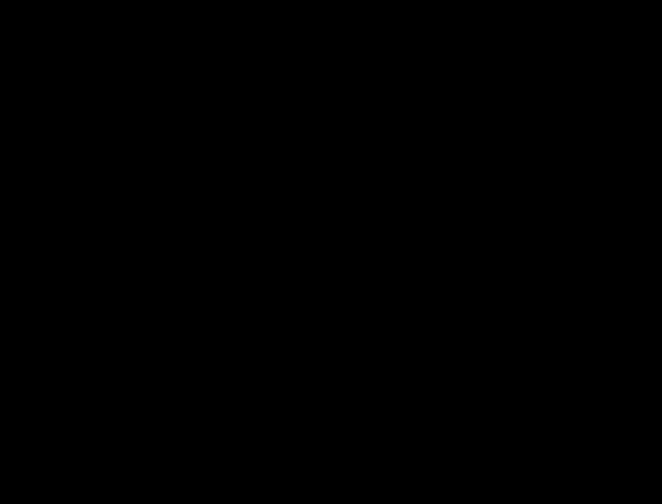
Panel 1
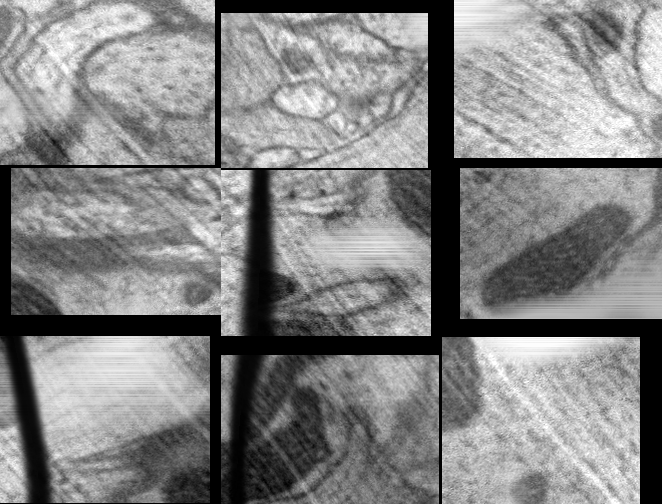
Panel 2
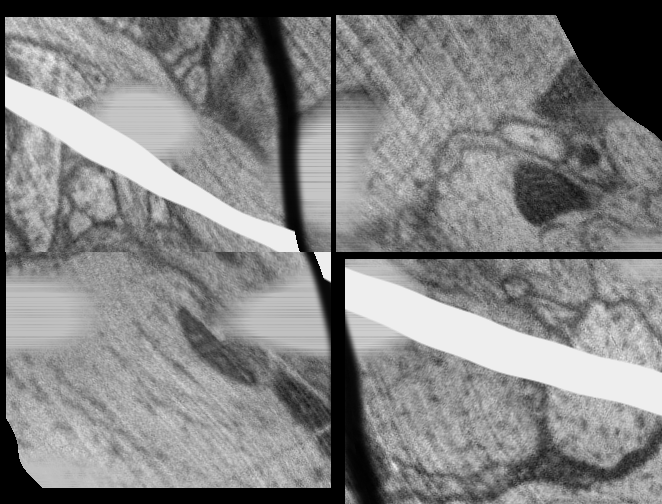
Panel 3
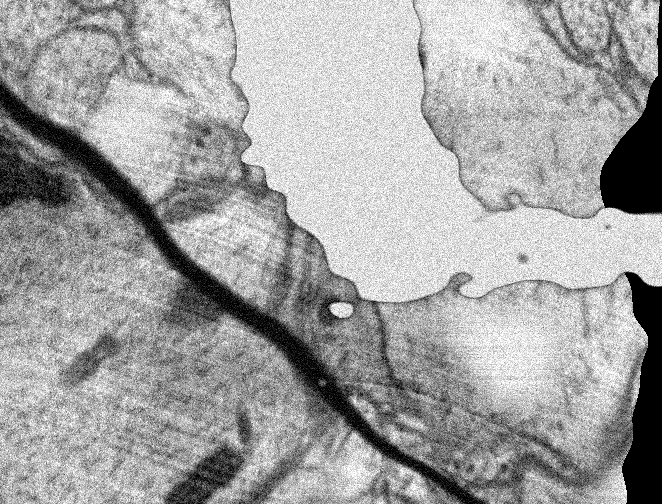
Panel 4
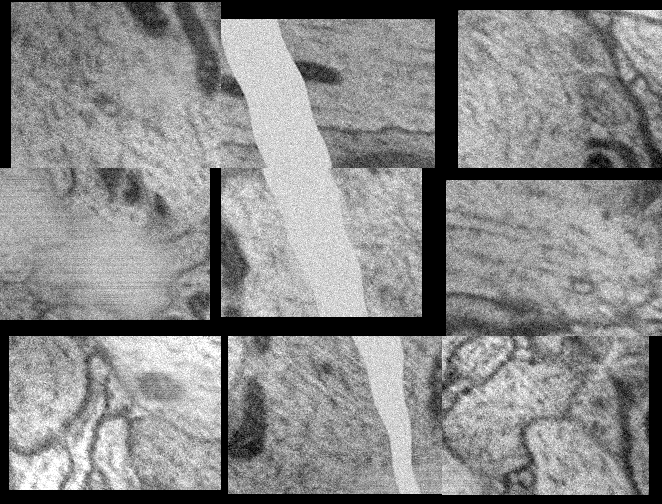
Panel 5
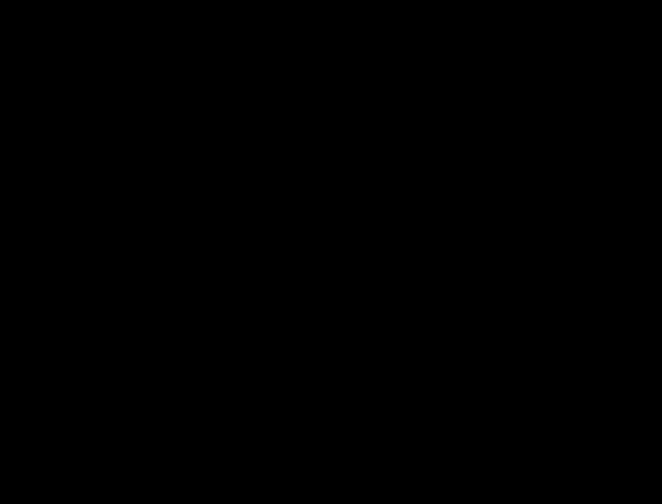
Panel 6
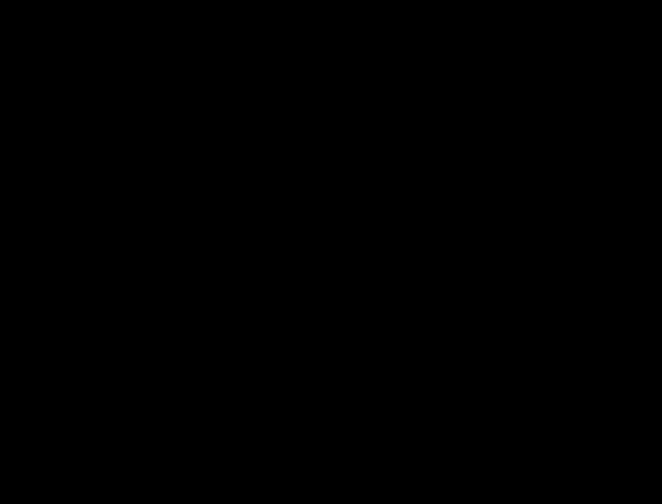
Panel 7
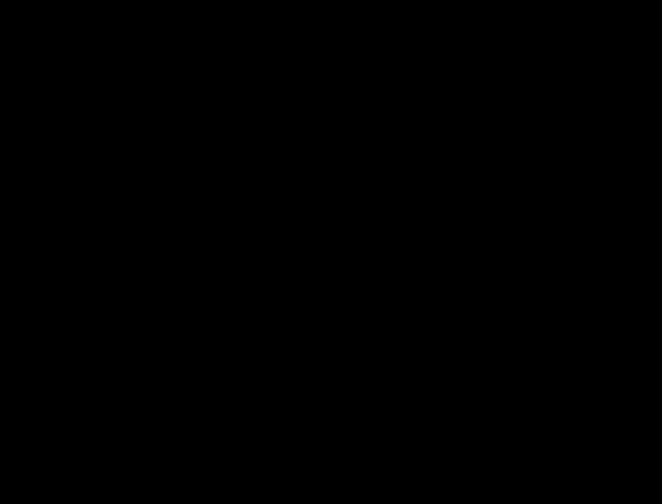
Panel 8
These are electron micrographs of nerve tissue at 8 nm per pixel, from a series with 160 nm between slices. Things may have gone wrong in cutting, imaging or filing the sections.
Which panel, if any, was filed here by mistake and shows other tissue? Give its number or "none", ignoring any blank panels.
none

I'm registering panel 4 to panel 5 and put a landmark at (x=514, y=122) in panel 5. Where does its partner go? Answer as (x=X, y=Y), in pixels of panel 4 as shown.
(x=250, y=373)

